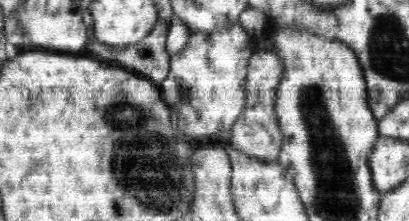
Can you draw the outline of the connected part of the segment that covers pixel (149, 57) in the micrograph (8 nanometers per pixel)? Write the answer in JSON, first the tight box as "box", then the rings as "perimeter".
{"box":[97,20,170,87],"perimeter":[[[159,20],[145,39],[132,46],[105,47],[105,43],[97,43],[97,59],[113,61],[111,65],[149,78],[160,87],[170,70],[170,55],[166,50],[169,26]]]}

